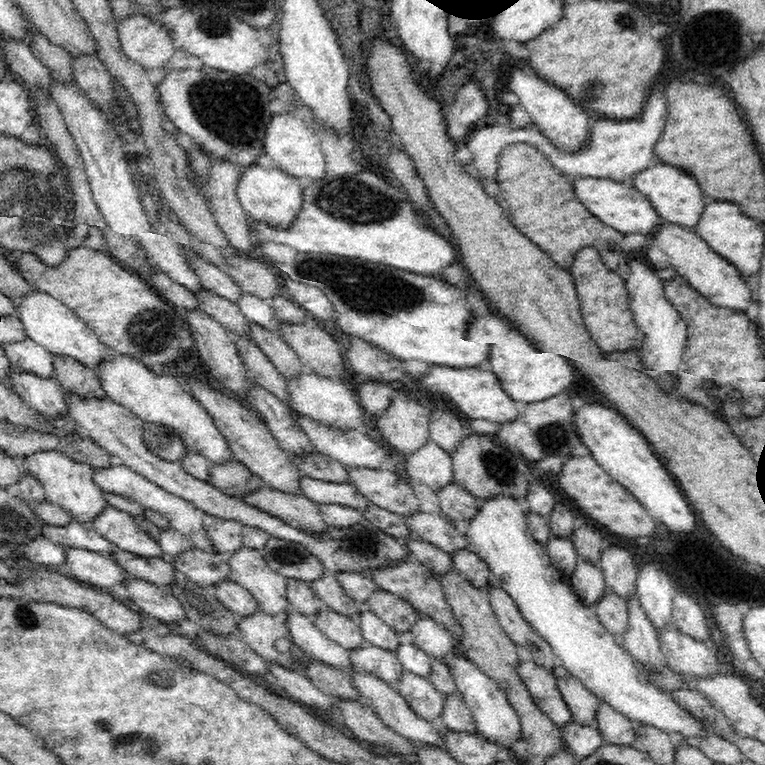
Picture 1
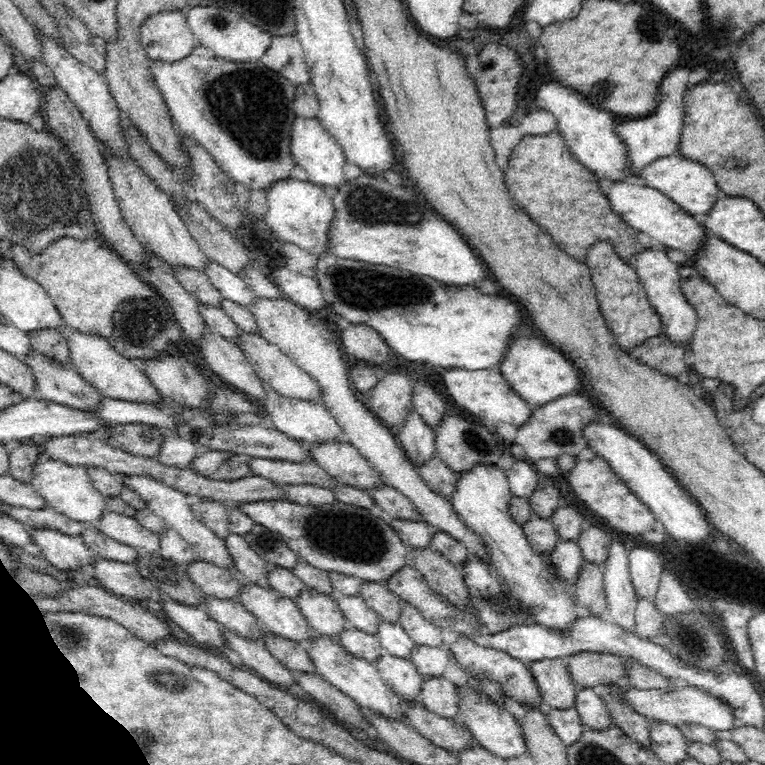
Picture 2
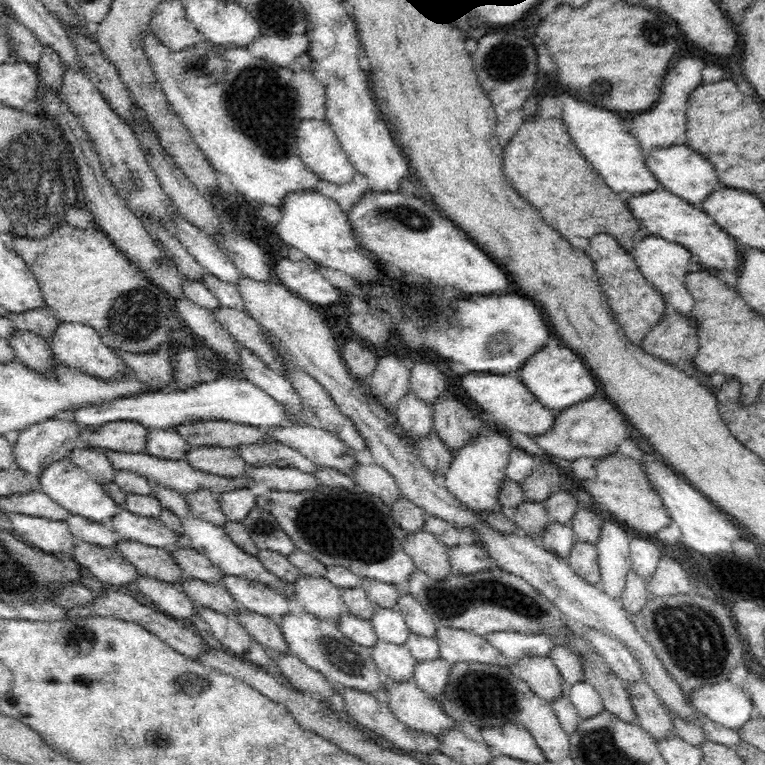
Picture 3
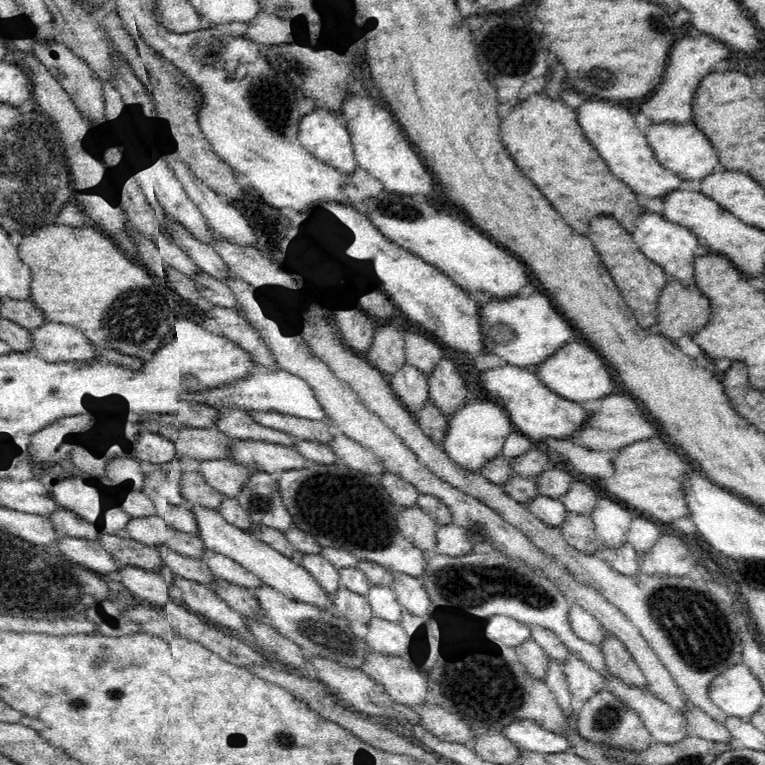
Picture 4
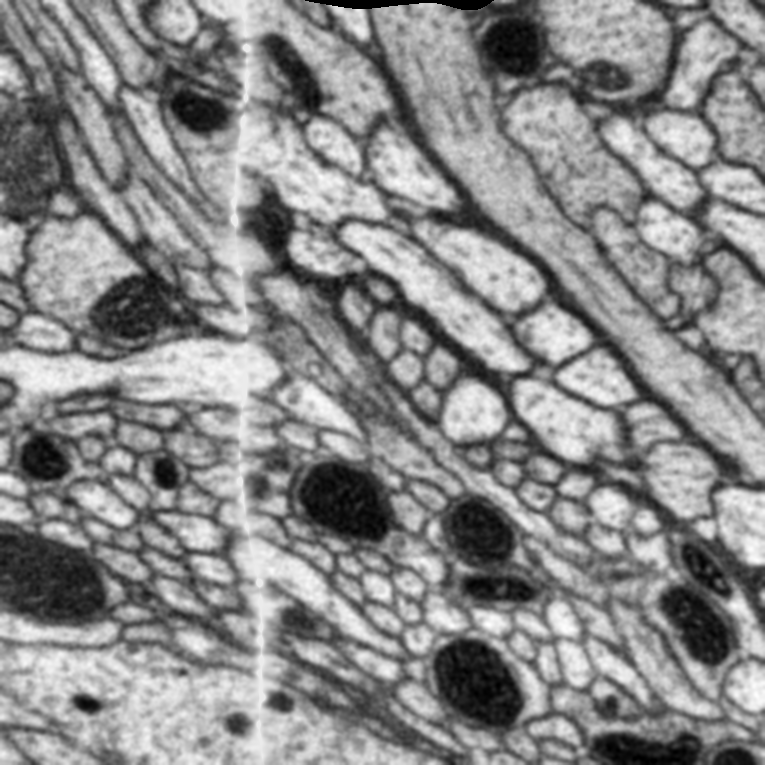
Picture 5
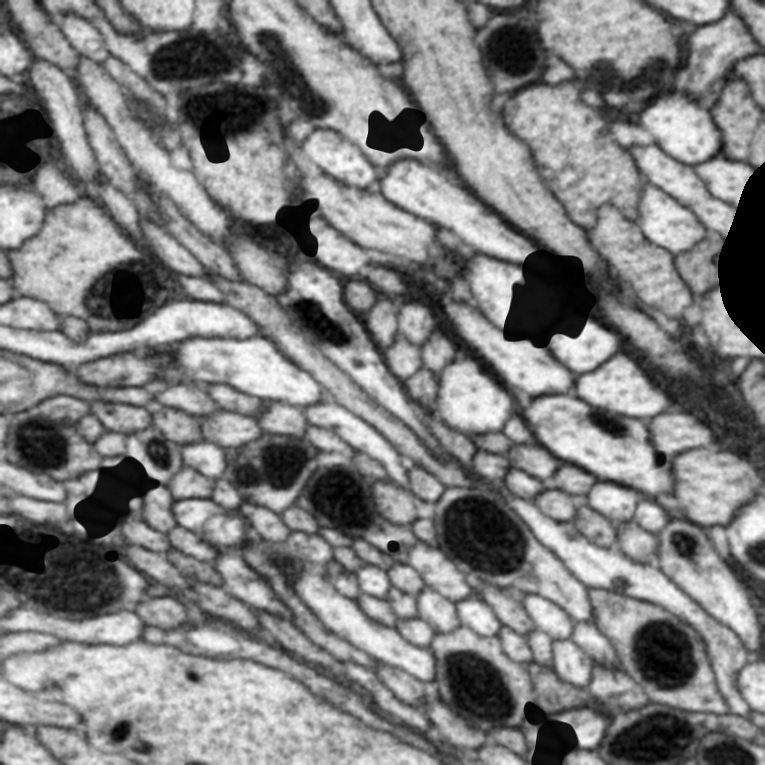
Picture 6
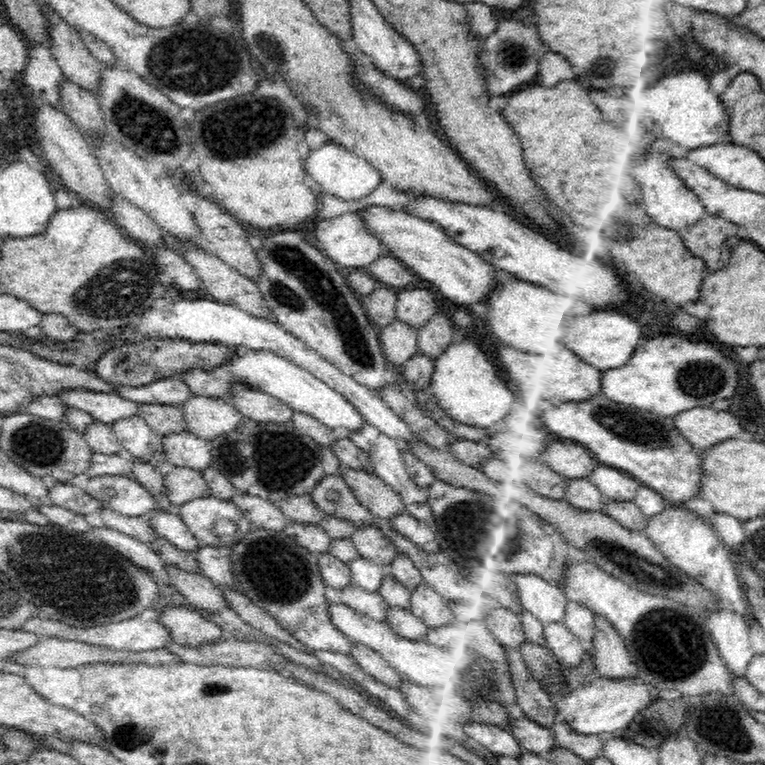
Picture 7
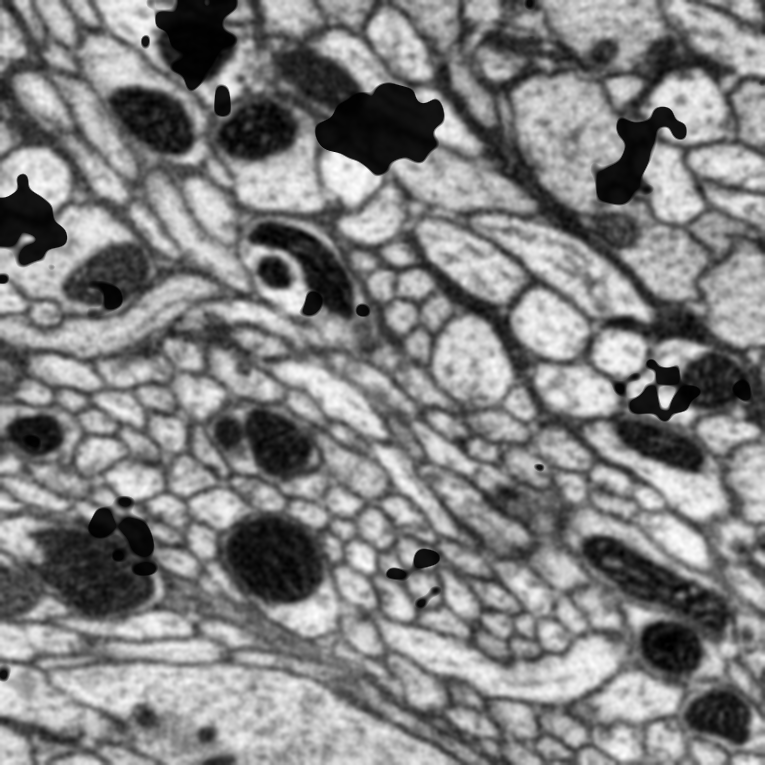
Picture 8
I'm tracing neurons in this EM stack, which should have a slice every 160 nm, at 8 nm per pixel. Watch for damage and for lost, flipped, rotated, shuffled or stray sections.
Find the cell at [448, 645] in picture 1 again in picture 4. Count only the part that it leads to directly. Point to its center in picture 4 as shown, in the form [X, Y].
[410, 593]

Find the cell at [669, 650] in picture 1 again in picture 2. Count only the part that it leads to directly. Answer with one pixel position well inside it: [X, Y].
[649, 622]

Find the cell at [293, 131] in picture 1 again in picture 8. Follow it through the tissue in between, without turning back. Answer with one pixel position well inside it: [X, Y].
[346, 176]

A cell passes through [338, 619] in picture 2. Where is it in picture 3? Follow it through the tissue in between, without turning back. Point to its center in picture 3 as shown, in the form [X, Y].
[319, 597]

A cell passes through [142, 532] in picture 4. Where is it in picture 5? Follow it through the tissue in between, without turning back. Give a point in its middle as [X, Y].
[200, 534]

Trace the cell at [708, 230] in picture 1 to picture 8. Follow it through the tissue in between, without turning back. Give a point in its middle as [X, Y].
[731, 164]

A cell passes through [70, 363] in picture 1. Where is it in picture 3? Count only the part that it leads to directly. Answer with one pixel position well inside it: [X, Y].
[41, 322]

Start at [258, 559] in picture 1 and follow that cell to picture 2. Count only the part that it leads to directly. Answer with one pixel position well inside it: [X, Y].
[256, 570]

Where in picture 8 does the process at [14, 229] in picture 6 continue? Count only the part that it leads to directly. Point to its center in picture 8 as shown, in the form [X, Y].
[34, 182]

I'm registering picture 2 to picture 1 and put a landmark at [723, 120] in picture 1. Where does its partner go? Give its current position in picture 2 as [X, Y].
[736, 123]

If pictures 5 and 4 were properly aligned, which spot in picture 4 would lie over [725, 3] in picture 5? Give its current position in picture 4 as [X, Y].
[724, 2]

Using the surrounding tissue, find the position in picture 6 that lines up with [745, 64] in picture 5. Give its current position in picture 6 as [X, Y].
[745, 72]

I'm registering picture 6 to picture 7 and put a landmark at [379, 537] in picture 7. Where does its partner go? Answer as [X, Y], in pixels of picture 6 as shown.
[381, 531]

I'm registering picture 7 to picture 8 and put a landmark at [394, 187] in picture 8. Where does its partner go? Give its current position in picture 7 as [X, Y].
[392, 193]

